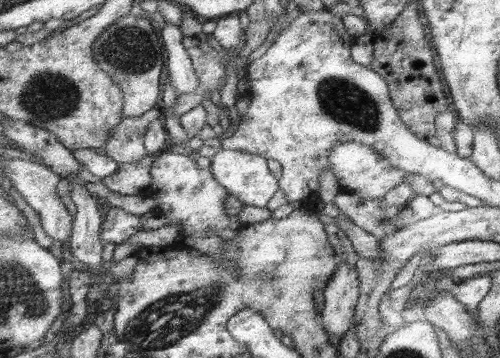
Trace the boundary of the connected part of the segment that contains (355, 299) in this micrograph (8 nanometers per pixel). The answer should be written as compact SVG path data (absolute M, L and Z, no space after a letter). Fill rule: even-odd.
M341 262L332 281L325 286L325 303L320 322L325 330L340 341L354 325L361 295L360 287L358 267Z

